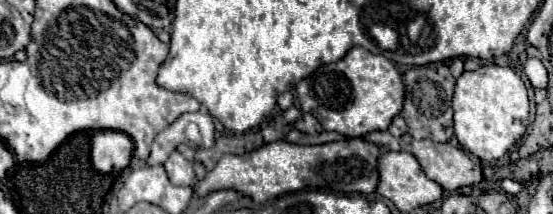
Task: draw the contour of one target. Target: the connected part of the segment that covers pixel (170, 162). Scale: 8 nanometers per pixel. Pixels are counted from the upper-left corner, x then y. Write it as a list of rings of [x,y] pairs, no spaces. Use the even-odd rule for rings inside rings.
[[[177,150],[165,160],[165,172],[169,176],[169,180],[175,186],[193,186],[195,184],[195,172],[193,172],[193,164],[189,160],[185,160]]]

